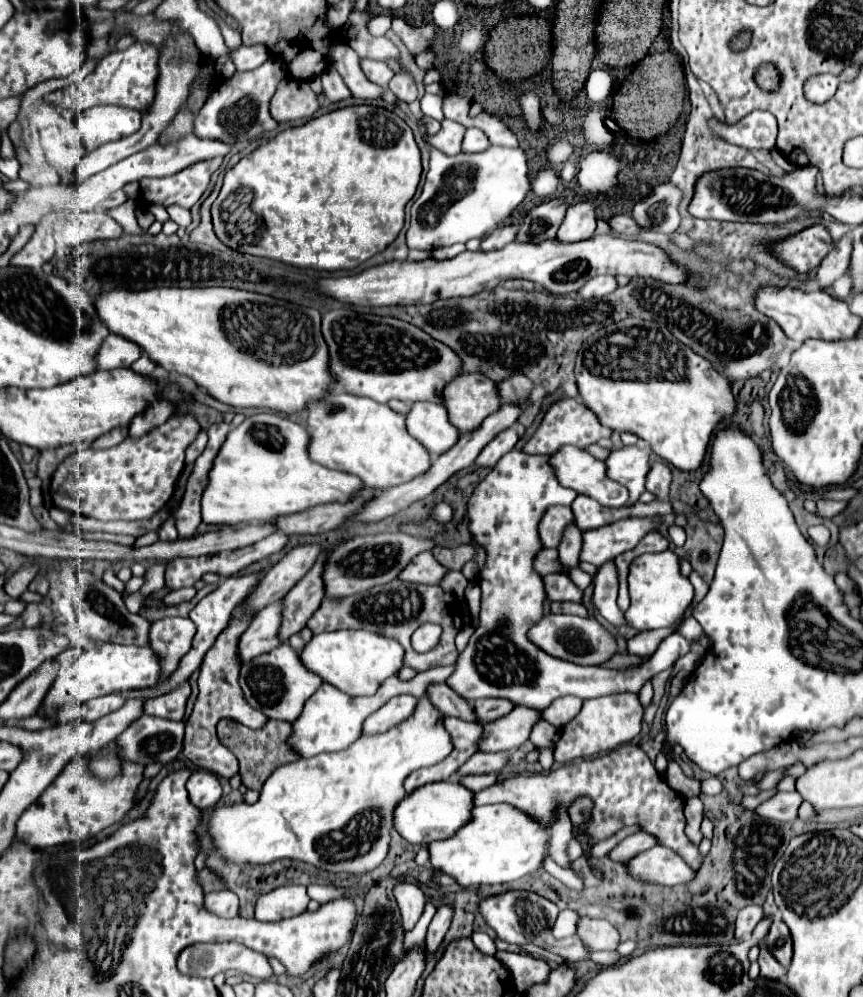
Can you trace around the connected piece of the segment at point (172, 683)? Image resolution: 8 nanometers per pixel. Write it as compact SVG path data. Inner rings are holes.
M259 570L259 572L251 572L251 574L245 574L245 576L223 578L223 580L219 582L219 586L217 586L211 594L207 594L207 596L205 596L205 598L203 598L203 600L191 610L189 618L195 622L195 626L197 626L197 634L195 634L195 638L193 638L191 650L179 660L177 670L169 676L169 680L167 680L163 686L159 686L159 688L149 688L149 690L135 690L135 692L115 692L115 694L117 694L117 696L123 696L125 700L131 700L131 698L147 698L147 700L149 700L149 698L155 698L155 696L163 696L165 692L171 692L171 690L179 688L179 684L187 682L187 680L191 678L191 674L201 666L201 660L203 660L205 652L213 646L215 638L225 630L225 626L227 626L227 622L229 622L229 618L231 618L233 608L239 606L239 604L249 596L249 592L257 586L257 582L261 580L261 576L263 576L263 570Z

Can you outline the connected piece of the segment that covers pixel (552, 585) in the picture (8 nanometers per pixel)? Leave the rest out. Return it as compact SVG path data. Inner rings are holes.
M549 574L543 580L545 580L545 592L551 602L583 604L583 590L579 590L567 574Z

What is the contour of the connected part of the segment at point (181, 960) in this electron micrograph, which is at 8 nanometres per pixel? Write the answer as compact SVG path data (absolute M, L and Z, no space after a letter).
M235 942L187 946L177 958L177 968L181 974L201 978L213 978L215 974L227 970L237 970L239 974L249 974L261 980L269 980L273 976L273 968L269 966L265 954Z

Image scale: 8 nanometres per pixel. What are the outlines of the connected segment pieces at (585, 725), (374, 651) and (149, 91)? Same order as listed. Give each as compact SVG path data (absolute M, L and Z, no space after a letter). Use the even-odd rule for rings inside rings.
M633 692L585 700L581 712L567 726L561 728L561 738L553 750L555 760L571 762L575 758L587 758L601 752L611 752L627 744L641 732L641 718L643 718L643 706L639 702L639 694Z
M337 630L311 638L299 654L303 664L325 682L337 686L349 696L373 696L383 680L397 676L403 666L403 646L397 640L367 630Z
M133 44L127 50L121 52L113 52L109 56L105 56L97 68L85 76L81 82L69 84L61 90L55 90L51 94L47 94L47 102L57 104L61 108L69 108L75 114L99 106L99 104L119 104L125 108L133 108L133 110L145 110L147 104L151 104L151 100L155 98L155 82L159 76L159 66L157 66L157 50L151 48L149 44Z

